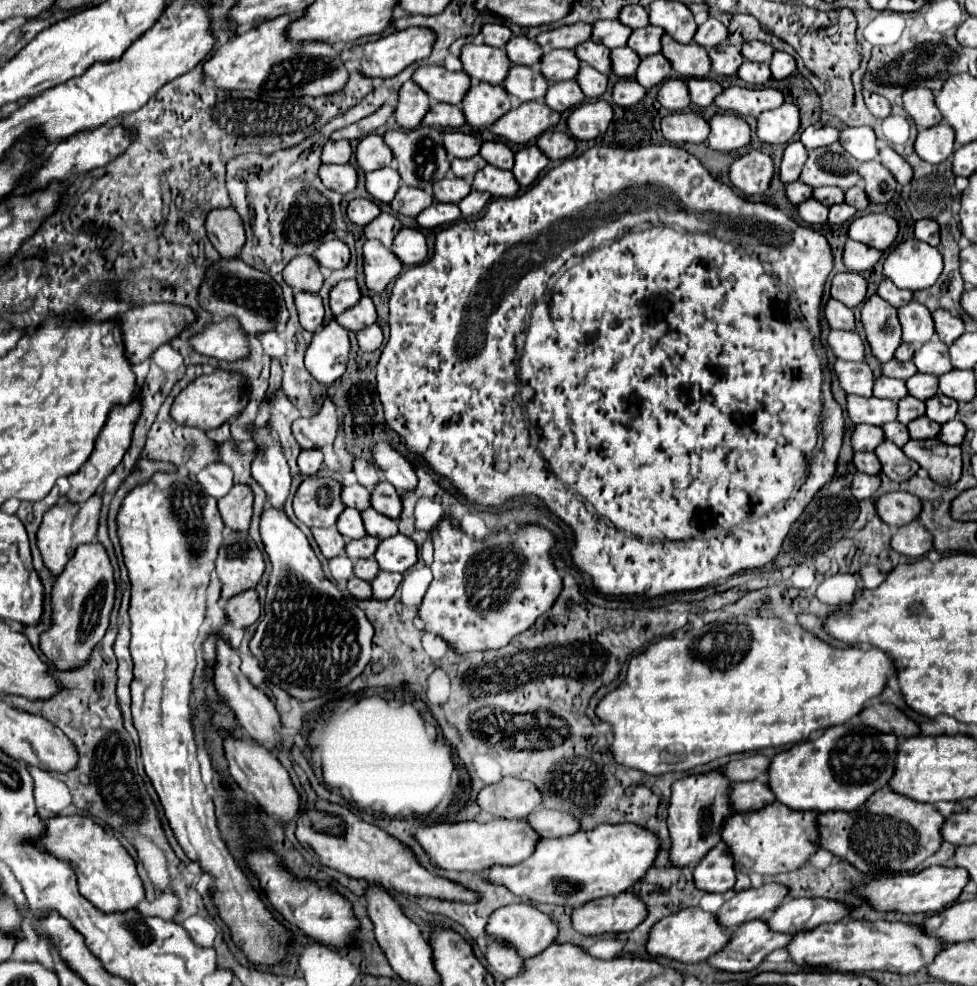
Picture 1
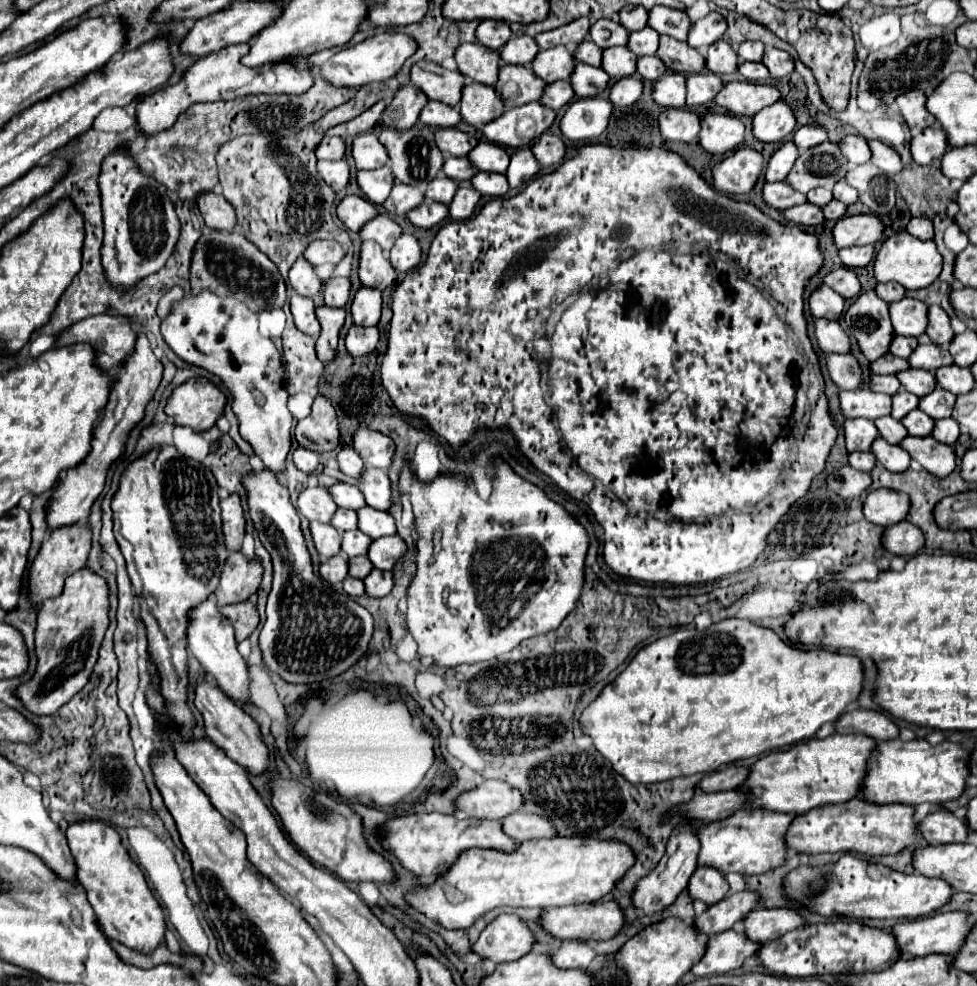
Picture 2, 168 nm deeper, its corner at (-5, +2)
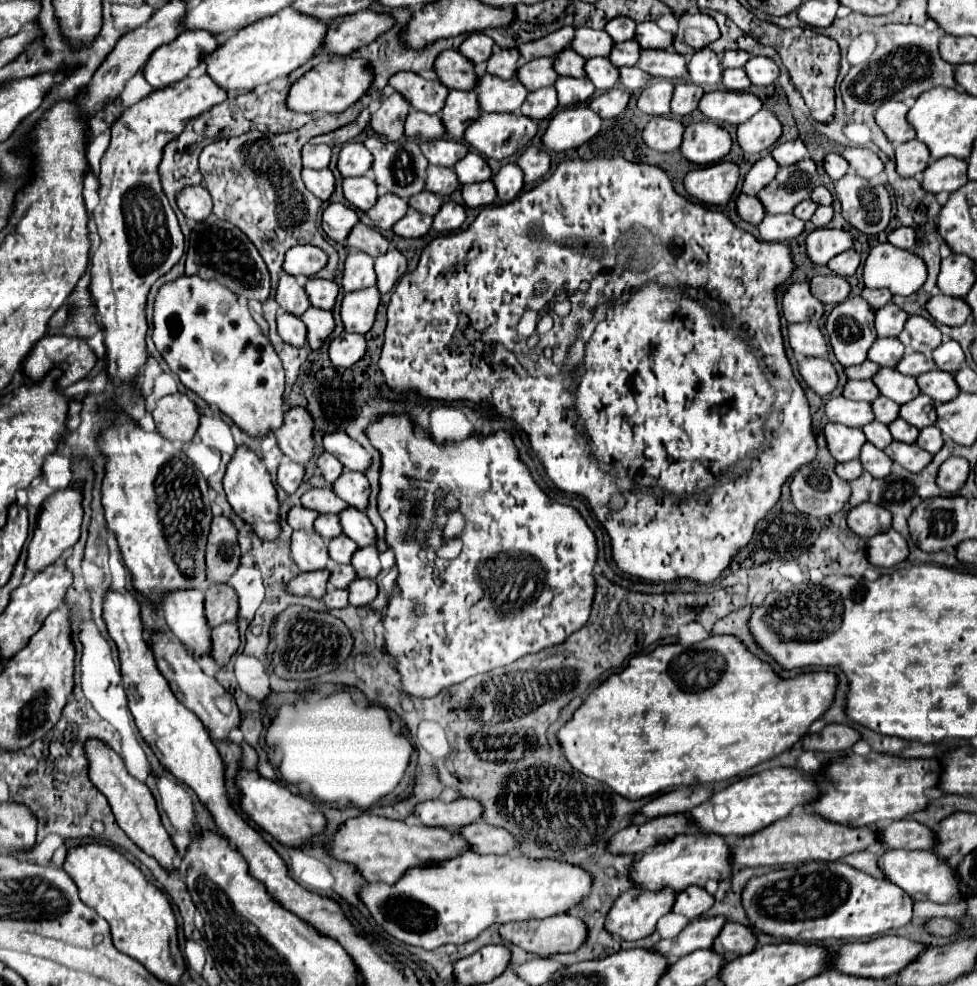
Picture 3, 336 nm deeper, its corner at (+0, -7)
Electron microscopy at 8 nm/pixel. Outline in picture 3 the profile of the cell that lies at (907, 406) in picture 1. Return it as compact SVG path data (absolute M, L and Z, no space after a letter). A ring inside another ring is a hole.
M878 397L876 401L872 401L872 407L874 407L874 415L876 415L876 421L884 423L884 425L890 425L894 419L898 419L898 409L900 405L894 403L892 399L886 399L886 397Z

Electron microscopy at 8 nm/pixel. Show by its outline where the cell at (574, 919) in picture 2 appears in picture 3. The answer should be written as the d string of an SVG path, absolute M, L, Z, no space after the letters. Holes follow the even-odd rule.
M566 913L548 919L504 923L498 931L510 943L516 943L528 953L536 953L540 957L572 953L586 939L586 923Z

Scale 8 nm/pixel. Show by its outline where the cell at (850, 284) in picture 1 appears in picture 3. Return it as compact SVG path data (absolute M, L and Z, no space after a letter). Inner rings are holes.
M816 275L810 281L810 289L816 299L832 305L842 303L850 295L850 285L840 275Z

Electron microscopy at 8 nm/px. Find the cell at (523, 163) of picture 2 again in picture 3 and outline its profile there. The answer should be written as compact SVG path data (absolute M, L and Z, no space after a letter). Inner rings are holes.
M506 163L494 175L492 183L496 185L496 191L498 191L498 199L500 201L512 201L520 193L520 189L524 187L522 169L516 163Z

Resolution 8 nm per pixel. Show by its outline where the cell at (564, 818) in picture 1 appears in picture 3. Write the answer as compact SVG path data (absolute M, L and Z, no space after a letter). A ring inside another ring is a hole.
M474 821L472 825L466 825L458 831L466 837L474 853L506 855L518 849L518 843L510 839L510 831L502 831L502 827L490 827L486 821Z

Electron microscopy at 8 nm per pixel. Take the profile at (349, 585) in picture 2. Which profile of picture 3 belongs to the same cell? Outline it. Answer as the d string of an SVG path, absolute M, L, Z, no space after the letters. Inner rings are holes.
M330 589L322 597L322 601L328 609L342 609L342 607L348 605L348 591L346 589Z

